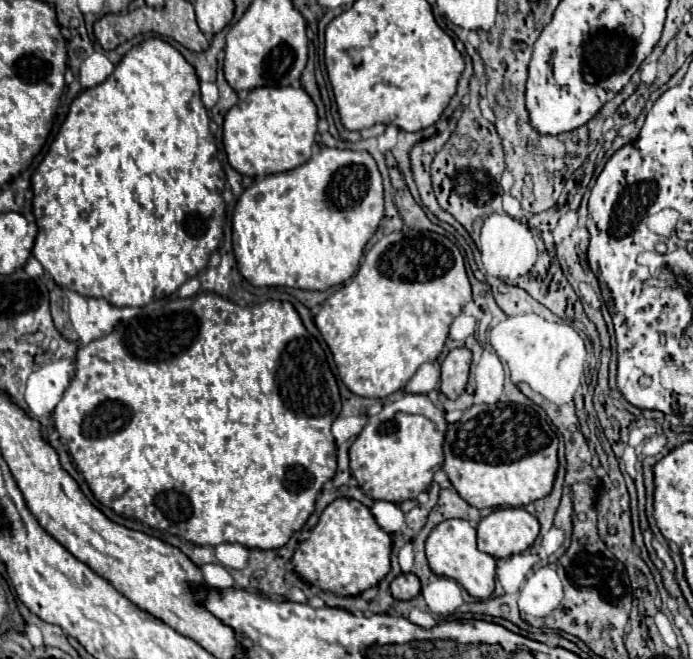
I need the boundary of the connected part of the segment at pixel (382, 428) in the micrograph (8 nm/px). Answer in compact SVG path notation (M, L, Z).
M406 393L370 417L350 447L350 469L360 489L372 499L390 503L416 499L418 493L426 491L444 461L444 433L438 431L436 425L446 425L444 411L440 411L428 395Z

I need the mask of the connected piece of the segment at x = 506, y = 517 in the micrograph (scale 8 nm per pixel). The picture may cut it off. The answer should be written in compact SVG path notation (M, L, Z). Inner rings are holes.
M522 507L496 509L478 523L478 549L496 559L528 549L540 533L538 519Z

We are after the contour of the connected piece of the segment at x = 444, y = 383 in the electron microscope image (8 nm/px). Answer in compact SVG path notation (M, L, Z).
M464 347L462 349L452 349L446 355L446 359L442 361L440 391L448 399L456 399L466 389L470 361L472 361L472 353L468 349L464 349Z

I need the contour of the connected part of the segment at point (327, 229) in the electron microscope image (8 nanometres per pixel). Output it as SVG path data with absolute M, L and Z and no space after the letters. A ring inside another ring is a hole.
M322 147L302 167L296 167L286 173L278 173L278 175L268 175L264 179L254 181L236 201L234 217L232 217L232 247L234 247L238 271L254 287L294 287L294 289L306 289L306 291L326 291L330 287L342 285L356 273L356 269L360 265L360 257L364 253L364 245L376 233L376 229L384 217L384 197L382 195L384 195L382 193L382 177L378 173L374 157L368 151L342 151L342 149Z

